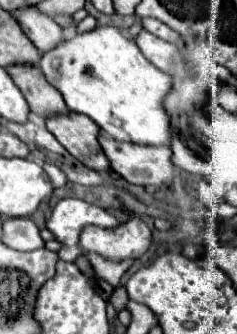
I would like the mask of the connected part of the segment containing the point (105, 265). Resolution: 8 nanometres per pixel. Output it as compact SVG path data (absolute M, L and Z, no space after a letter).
M84 254L84 256L90 260L90 264L92 264L92 268L96 270L96 274L98 274L102 280L110 282L112 286L118 286L122 274L132 266L132 260L112 262L112 260L108 260L108 258L100 258L100 254Z

